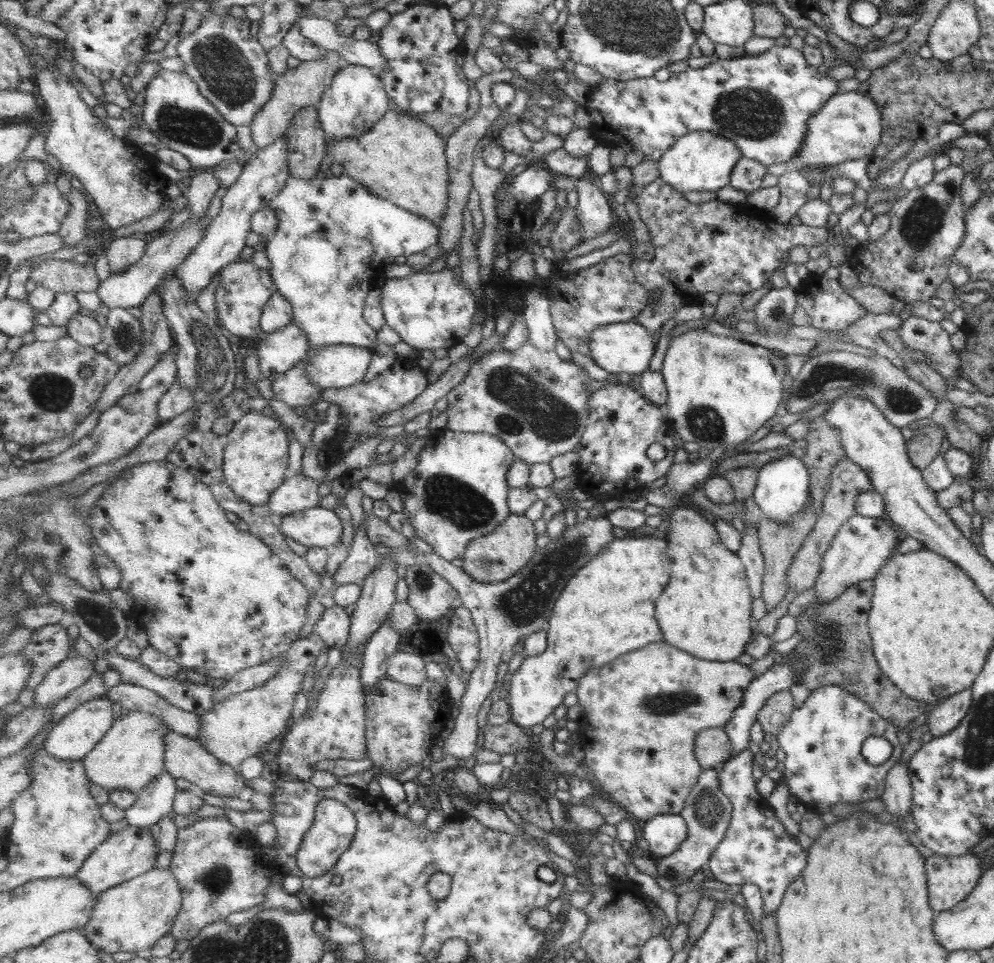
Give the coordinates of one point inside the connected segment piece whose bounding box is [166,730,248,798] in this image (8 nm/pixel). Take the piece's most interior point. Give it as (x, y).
(187, 757)

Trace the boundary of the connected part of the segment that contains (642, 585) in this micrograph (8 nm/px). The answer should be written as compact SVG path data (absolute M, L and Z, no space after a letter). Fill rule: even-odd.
M621 533L604 551L600 551L598 557L594 557L594 560L572 577L570 586L564 590L561 600L557 602L556 612L550 618L548 650L538 656L525 656L523 665L512 676L509 703L513 721L528 728L544 724L548 716L552 716L566 702L565 695L578 689L582 678L592 668L603 668L625 654L664 640L665 631L662 632L662 626L656 618L656 600L662 596L670 580L672 560L668 556L666 538L638 538Z

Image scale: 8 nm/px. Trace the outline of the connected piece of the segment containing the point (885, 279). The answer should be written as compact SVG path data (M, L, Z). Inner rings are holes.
M950 165L934 173L932 180L926 186L910 190L906 196L900 196L892 203L892 209L887 212L890 218L890 228L884 236L860 244L848 256L848 263L859 274L860 286L871 284L885 289L888 294L910 305L917 300L930 302L936 296L936 289L947 279L950 260L958 246L962 244L966 225L964 224L965 208L962 205L962 182L966 171L960 165Z

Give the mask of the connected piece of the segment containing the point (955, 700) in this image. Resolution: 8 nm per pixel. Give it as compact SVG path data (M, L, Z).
M962 690L945 698L928 712L928 728L934 737L949 733L968 714L972 706L972 690Z

